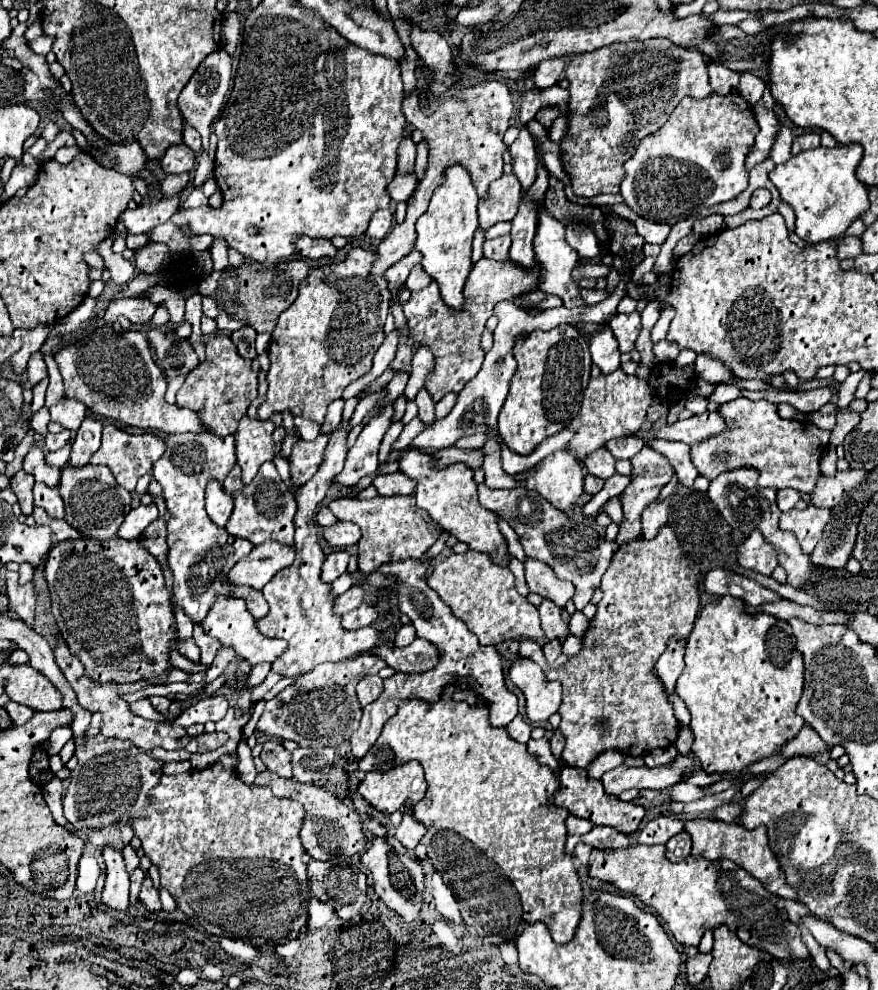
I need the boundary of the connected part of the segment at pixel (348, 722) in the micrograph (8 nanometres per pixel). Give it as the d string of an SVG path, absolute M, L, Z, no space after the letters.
M371 653L339 663L317 665L313 671L297 677L295 685L289 685L277 697L265 703L257 729L265 735L295 741L301 747L339 747L343 741L349 741L351 733L359 727L361 707L355 695L357 683L365 675L379 673L383 667L385 661Z

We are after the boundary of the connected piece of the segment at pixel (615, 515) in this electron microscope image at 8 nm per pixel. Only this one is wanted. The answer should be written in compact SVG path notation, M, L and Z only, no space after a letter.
M618 497L610 499L602 508L603 511L609 515L612 522L619 525L619 523L623 521L622 506Z

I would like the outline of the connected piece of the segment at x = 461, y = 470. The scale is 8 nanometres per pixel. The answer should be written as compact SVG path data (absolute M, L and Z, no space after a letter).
M405 451L405 455L399 459L399 465L401 465L401 473L417 481L417 489L415 489L417 507L427 511L429 517L435 523L439 523L443 531L457 537L457 541L467 543L469 549L489 555L497 565L509 567L511 553L507 551L507 541L499 531L497 513L481 507L477 497L477 483L473 481L473 471L467 465L455 463L447 469L435 469L431 455L423 451Z

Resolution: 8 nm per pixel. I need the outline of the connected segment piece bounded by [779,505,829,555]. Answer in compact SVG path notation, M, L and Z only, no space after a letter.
M809 505L803 511L791 509L783 513L779 517L779 529L791 531L797 537L801 549L807 555L811 555L813 547L817 545L817 539L821 539L821 531L825 529L827 521L829 521L829 511Z

